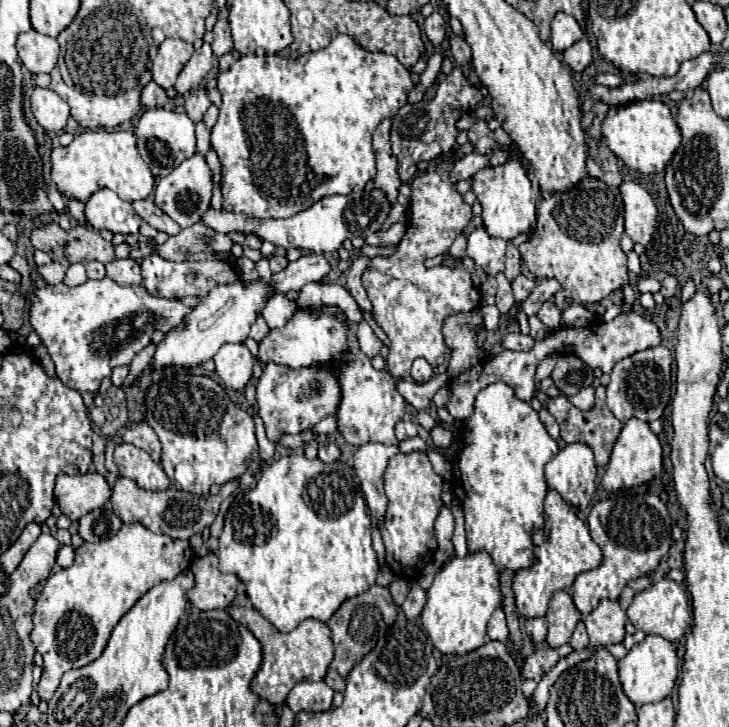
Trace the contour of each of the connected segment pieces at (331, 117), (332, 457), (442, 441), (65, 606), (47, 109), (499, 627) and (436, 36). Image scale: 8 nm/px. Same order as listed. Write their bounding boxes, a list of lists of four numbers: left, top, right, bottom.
[[211,35,413,219],[319,443,341,463],[431,425,451,449],[31,523,193,701],[31,87,69,131],[487,607,509,641],[423,13,445,45]]

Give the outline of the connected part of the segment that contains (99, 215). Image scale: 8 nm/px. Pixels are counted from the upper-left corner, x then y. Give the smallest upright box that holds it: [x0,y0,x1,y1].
[85,189,143,235]

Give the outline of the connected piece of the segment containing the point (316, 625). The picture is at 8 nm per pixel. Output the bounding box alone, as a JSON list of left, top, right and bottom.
[229,605,333,705]

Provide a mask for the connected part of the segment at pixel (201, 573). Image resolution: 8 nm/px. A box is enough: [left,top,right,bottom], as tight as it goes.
[187,553,237,611]

